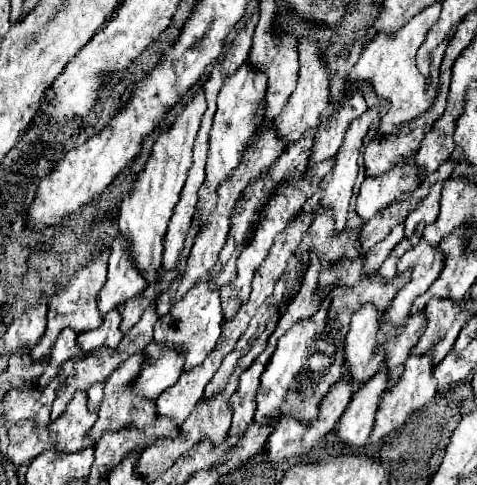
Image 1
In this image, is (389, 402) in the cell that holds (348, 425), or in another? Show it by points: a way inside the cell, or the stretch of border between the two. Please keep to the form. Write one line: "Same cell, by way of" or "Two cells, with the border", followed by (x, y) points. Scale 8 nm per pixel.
Two cells, with the border (367, 444), (370, 433), (373, 432), (379, 398), (389, 388), (391, 383)

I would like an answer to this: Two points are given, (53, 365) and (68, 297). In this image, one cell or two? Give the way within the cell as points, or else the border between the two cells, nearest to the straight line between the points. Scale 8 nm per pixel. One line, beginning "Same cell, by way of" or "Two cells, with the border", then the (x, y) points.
Two cells, with the border (49, 356), (52, 347), (54, 347), (55, 342), (57, 341), (58, 335), (60, 335), (60, 333), (65, 328), (72, 328), (78, 334)

